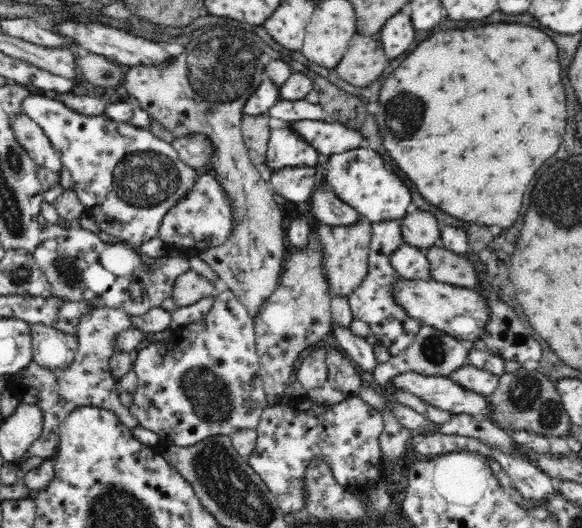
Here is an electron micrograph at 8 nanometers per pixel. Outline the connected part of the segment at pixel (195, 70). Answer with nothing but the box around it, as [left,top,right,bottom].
[120,28,287,320]

